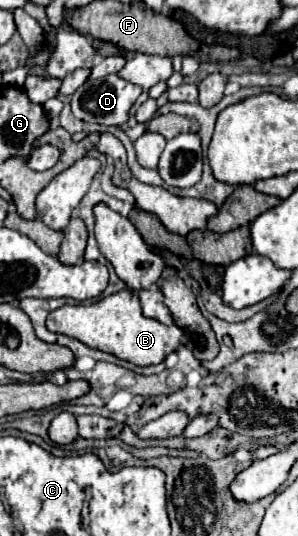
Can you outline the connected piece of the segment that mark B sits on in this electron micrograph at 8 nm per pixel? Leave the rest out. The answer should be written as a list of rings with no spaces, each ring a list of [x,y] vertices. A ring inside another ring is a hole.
[[[124,289],[118,291],[110,297],[102,297],[94,303],[88,305],[64,305],[48,315],[46,321],[48,331],[60,333],[72,339],[82,341],[90,349],[100,349],[106,353],[116,355],[118,359],[130,361],[134,365],[146,367],[146,365],[156,365],[166,359],[176,347],[180,345],[182,331],[176,325],[162,325],[156,319],[148,319],[142,315],[138,293]]]

